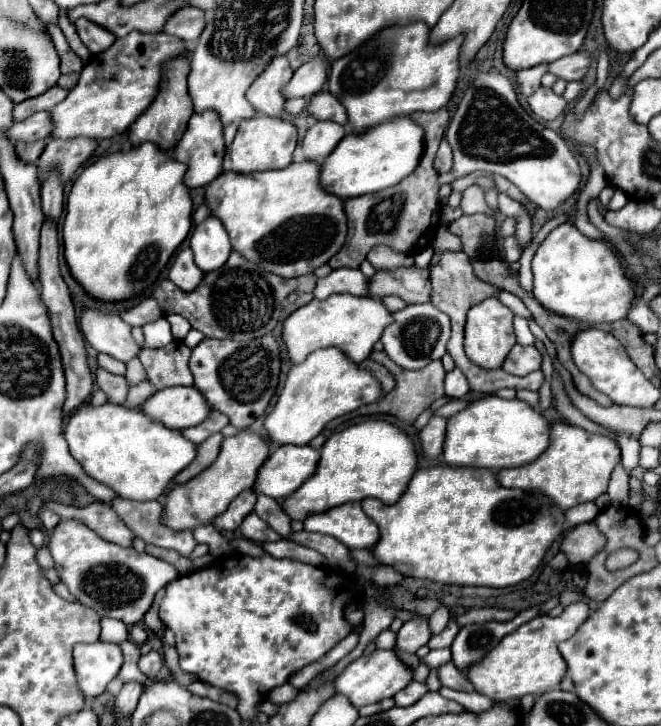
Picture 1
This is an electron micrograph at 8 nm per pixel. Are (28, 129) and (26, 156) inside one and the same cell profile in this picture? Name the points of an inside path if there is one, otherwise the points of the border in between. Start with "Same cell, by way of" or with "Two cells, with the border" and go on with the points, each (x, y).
Two cells, with the border (14, 145), (16, 145), (18, 141), (33, 143), (37, 140), (47, 140)

